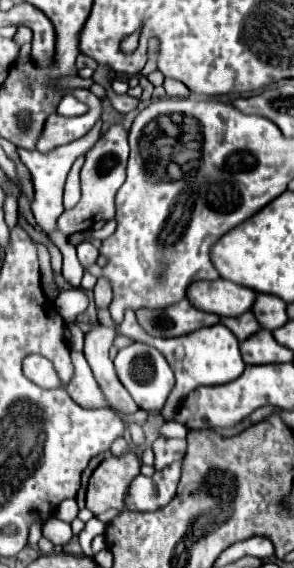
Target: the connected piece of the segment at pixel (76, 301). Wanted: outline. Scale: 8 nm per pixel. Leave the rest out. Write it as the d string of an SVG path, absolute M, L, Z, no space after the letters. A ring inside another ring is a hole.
M69 289L69 291L61 291L59 297L55 299L55 307L59 311L59 315L67 321L73 323L77 319L79 313L83 313L87 309L87 295L83 293L83 289Z

